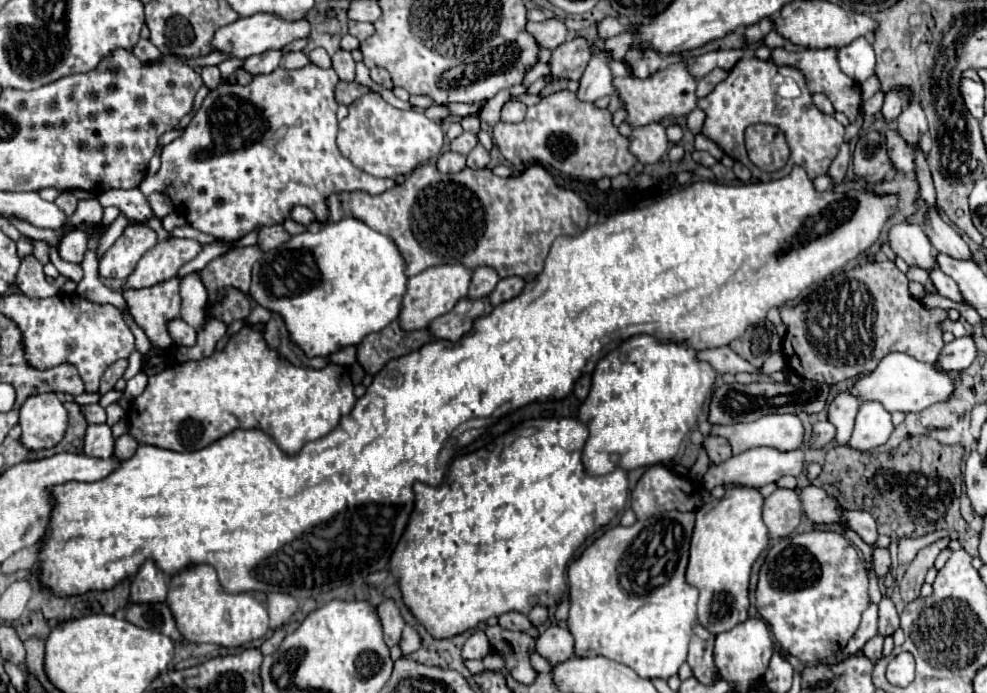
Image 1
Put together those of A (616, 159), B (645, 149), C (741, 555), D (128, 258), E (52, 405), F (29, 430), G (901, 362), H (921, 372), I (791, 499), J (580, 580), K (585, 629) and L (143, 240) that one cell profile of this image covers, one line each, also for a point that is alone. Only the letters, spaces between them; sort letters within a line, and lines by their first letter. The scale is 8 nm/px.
A
B
C
D L
E F
G H
I
J K

